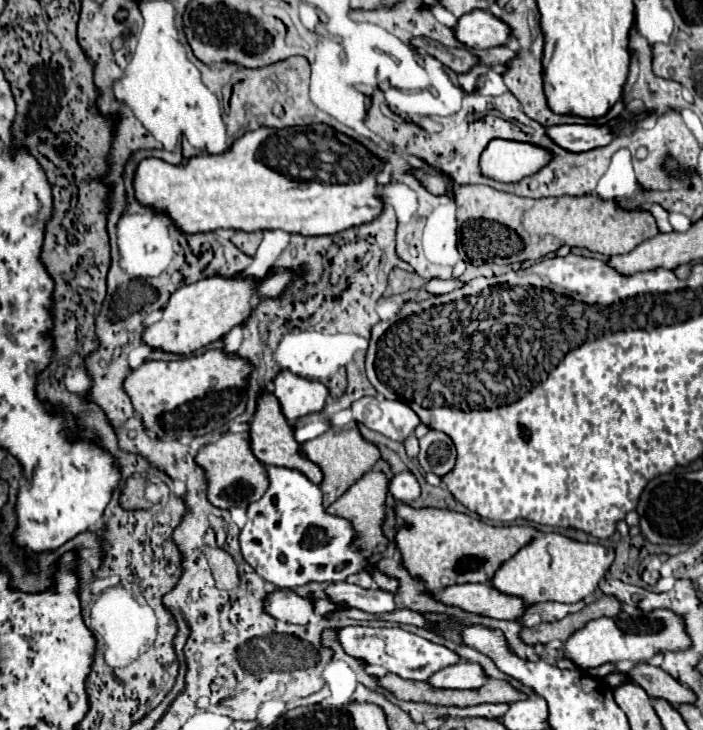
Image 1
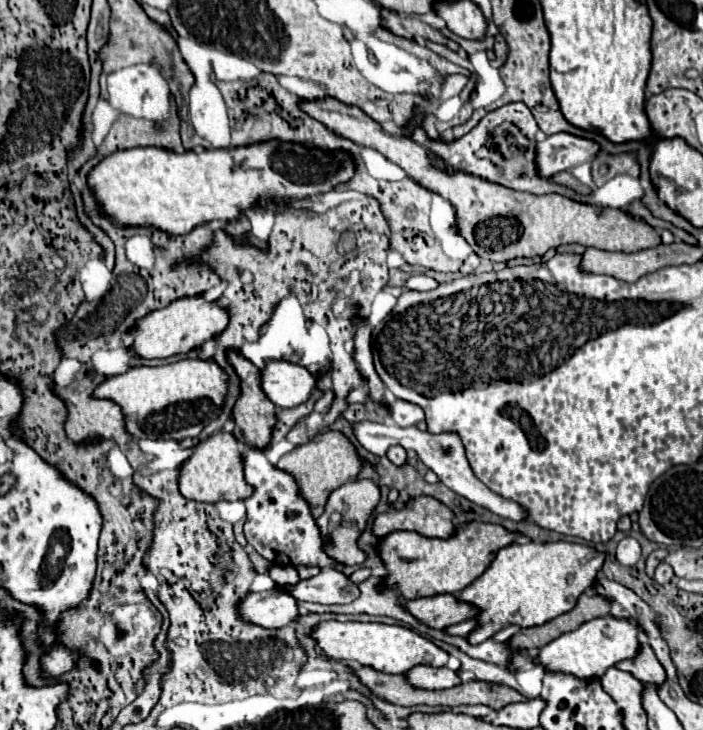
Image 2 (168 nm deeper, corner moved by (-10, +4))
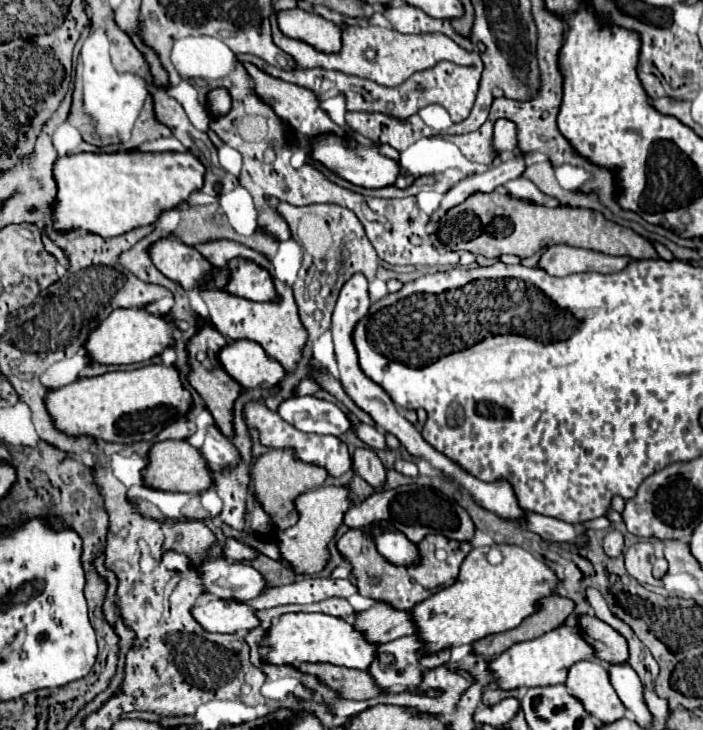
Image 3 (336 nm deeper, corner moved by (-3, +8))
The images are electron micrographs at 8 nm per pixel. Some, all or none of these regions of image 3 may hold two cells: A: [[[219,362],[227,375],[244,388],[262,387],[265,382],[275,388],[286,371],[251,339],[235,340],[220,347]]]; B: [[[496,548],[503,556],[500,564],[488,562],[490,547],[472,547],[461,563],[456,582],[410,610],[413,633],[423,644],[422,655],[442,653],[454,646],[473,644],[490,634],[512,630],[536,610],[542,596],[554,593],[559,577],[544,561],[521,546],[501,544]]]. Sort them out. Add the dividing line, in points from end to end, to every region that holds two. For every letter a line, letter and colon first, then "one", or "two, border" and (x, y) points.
A: one
B: one

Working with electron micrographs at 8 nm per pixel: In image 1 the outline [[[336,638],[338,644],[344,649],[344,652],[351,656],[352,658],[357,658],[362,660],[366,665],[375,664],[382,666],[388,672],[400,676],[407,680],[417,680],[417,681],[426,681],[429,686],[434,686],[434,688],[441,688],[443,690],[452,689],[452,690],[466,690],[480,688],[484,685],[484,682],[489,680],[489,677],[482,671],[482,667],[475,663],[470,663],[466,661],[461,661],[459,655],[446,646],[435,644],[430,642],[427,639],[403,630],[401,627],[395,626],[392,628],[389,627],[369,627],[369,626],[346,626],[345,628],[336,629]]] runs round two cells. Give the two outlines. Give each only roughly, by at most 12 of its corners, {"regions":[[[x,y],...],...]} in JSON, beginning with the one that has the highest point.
{"regions":[[[346,626],[338,644],[366,665],[426,681],[459,655],[401,627]],[[459,660],[426,682],[443,690],[480,688],[480,665]]]}

